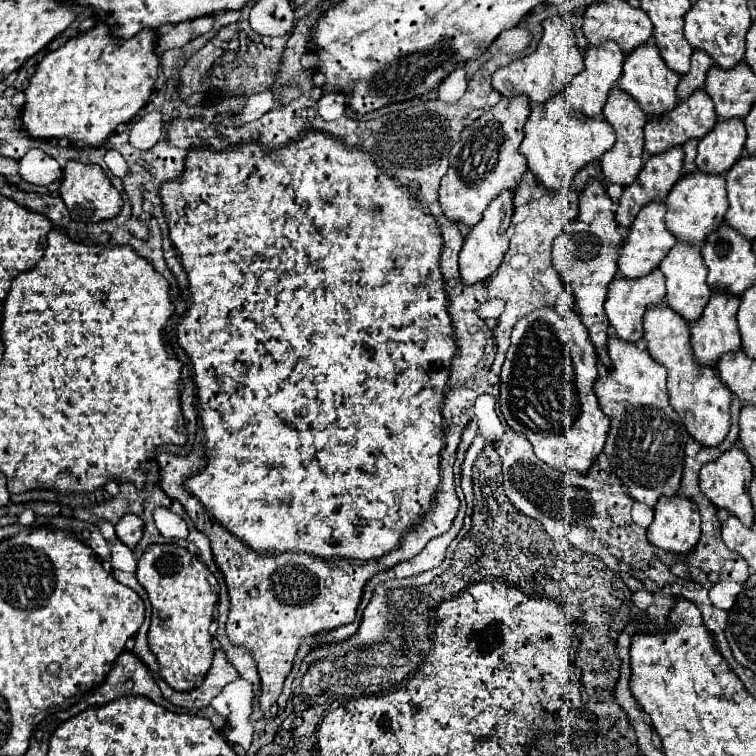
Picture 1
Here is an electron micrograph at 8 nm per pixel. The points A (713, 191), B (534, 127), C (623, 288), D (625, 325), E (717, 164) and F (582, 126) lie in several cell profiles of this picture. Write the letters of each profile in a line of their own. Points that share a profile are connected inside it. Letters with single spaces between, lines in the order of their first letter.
A
B F
C D
E

